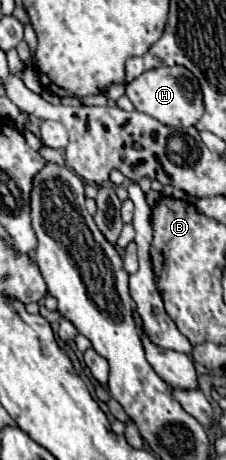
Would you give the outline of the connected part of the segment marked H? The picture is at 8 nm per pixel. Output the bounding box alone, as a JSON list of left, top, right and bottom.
[126,67,204,127]

